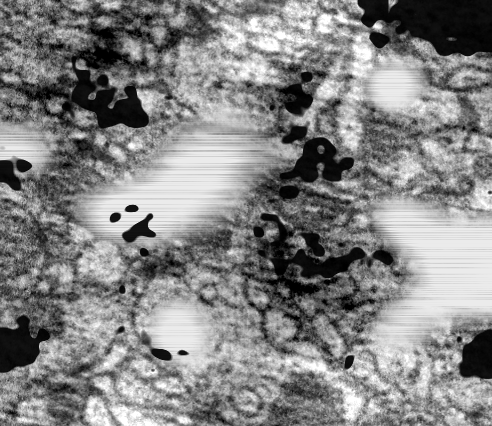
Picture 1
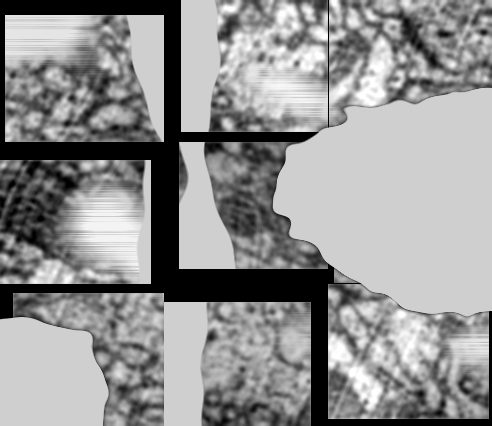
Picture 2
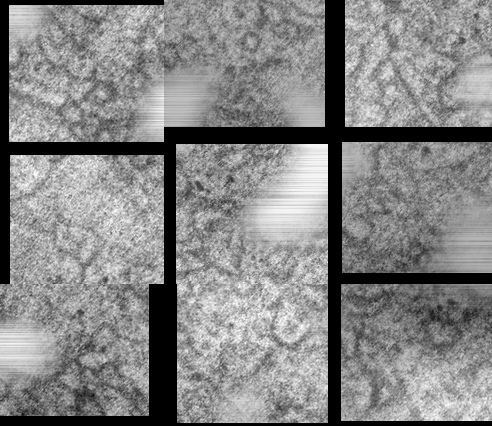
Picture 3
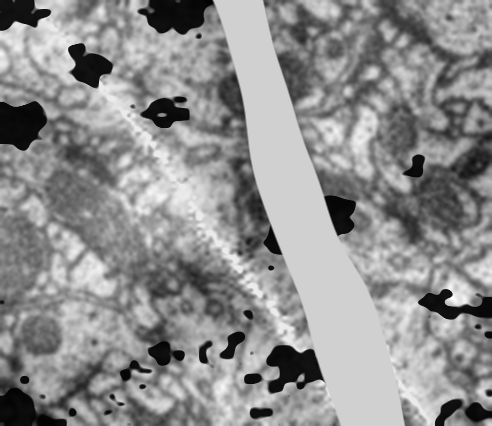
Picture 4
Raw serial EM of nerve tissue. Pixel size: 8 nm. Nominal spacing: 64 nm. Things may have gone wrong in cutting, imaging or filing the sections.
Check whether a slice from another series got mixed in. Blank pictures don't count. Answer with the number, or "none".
none

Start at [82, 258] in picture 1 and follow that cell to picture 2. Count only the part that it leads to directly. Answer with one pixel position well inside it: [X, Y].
[53, 279]

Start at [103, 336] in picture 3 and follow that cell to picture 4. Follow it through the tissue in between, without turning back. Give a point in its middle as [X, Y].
[117, 361]

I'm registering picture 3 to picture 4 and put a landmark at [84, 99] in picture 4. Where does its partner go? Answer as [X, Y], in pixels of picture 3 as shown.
[96, 91]

